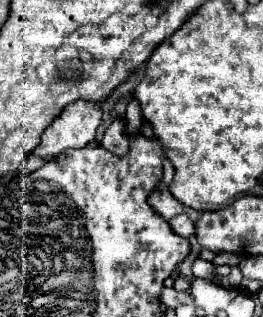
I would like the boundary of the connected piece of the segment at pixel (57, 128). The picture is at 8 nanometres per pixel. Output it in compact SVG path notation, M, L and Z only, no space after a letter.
M72 102L54 118L34 154L52 158L68 148L84 148L94 140L100 122L102 110L98 102Z

